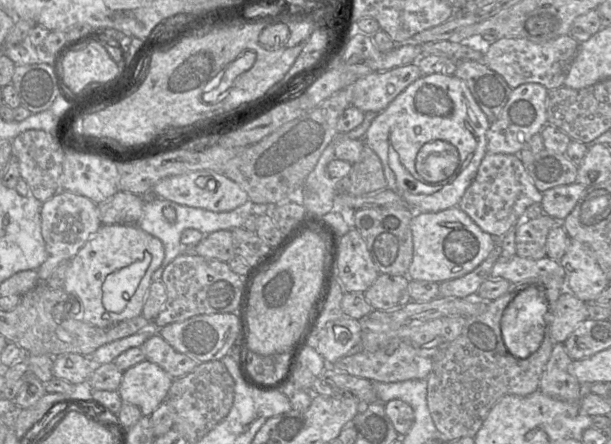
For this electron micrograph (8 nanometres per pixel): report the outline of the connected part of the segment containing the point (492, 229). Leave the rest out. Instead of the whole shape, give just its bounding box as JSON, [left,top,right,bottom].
[457,153,542,237]

